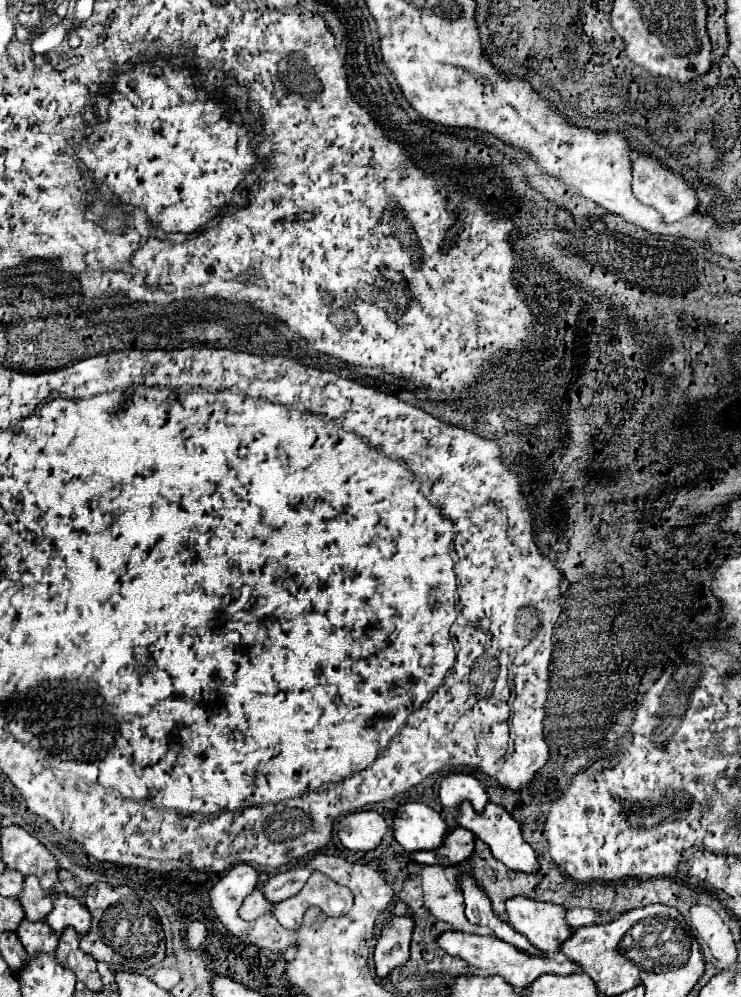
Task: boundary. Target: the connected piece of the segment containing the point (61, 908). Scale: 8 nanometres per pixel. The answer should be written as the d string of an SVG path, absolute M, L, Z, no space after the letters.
M56 894L54 910L46 916L46 922L50 924L50 928L56 930L58 934L62 934L64 928L74 928L78 934L84 936L84 932L88 932L90 928L90 920L92 916L88 908L76 898L66 894Z

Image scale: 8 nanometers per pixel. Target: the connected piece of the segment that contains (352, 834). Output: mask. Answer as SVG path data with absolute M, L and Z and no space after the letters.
M374 810L352 812L338 822L338 838L348 850L372 850L386 832L386 820Z

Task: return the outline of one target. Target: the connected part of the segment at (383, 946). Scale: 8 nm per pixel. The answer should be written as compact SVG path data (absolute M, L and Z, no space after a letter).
M398 916L382 930L382 936L374 950L376 972L380 978L388 978L398 966L404 966L410 958L412 940L412 916Z

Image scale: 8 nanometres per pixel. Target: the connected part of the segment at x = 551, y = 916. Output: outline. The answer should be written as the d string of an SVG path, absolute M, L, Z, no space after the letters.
M516 896L506 902L506 908L510 926L548 956L560 952L562 942L572 936L572 928L566 924L564 906Z

